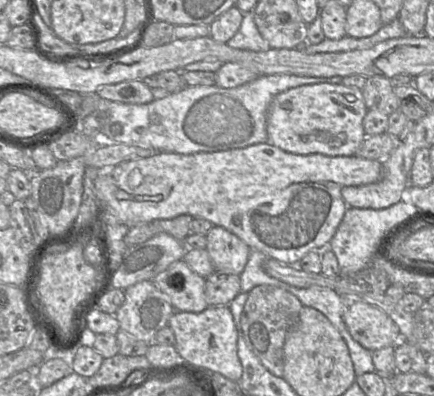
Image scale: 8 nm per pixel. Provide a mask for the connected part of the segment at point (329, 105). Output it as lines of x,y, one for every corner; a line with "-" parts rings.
318,83
291,88
278,94
271,102
267,114
268,142
283,151
297,154
323,154
327,156
353,156
366,138
363,120
368,109
362,90
341,84

